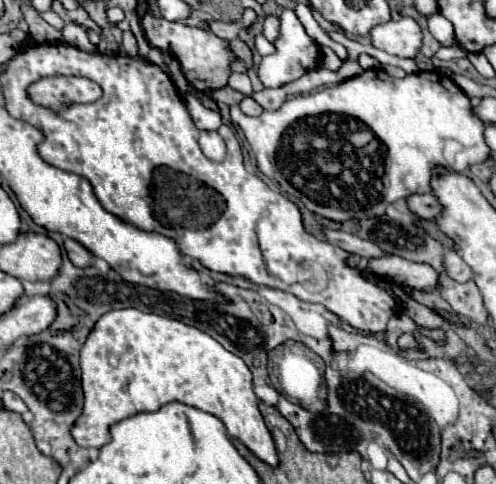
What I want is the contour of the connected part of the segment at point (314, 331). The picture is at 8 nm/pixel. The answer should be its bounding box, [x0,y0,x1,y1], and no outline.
[281,298,337,338]

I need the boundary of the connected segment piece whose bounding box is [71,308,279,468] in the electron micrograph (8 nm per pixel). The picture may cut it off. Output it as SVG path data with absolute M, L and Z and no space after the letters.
M137 308L111 310L97 320L95 328L87 336L87 342L81 348L81 370L85 406L71 434L75 442L83 448L105 446L111 440L109 428L129 416L135 416L139 412L155 412L167 402L181 402L217 416L225 424L227 432L239 438L261 462L269 464L271 468L277 468L279 464L271 432L263 422L263 416L259 412L259 400L253 392L251 370L239 356L227 352L217 340L197 330L195 326L187 326L179 320L157 314L145 314Z

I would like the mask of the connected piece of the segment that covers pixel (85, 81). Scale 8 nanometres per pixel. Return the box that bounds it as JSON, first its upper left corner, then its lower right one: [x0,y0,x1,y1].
[29,76,101,110]

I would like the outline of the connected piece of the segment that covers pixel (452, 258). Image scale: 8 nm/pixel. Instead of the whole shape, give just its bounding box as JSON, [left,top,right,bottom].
[445,250,473,282]

